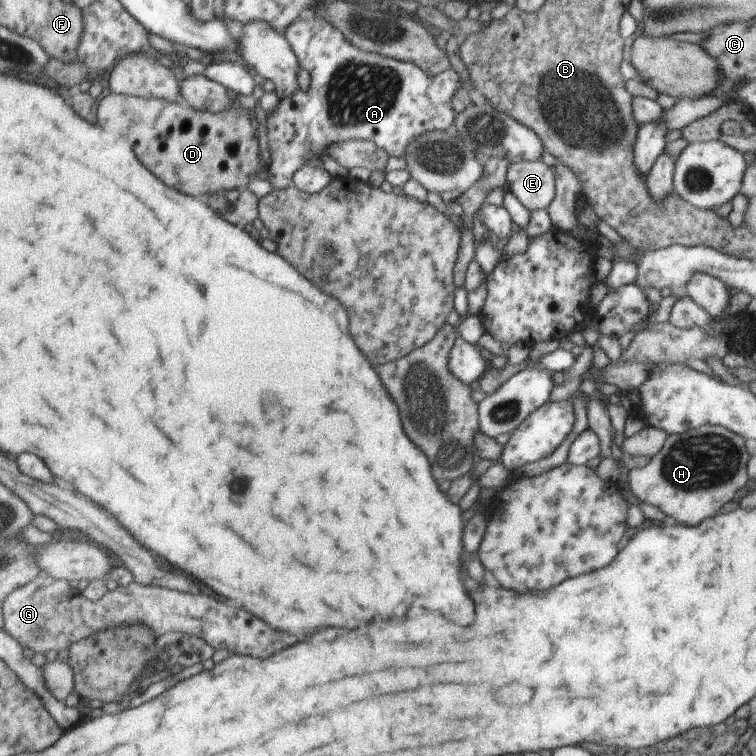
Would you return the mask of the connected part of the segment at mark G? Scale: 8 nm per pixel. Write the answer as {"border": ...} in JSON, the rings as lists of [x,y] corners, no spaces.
{"border":[[[41,573],[35,582],[12,592],[1,607],[4,618],[2,629],[10,632],[20,646],[28,646],[34,653],[46,654],[48,658],[57,652],[71,652],[77,643],[97,636],[97,632],[109,632],[135,624],[149,625],[158,635],[181,631],[202,638],[214,649],[226,648],[233,655],[251,654],[257,658],[271,658],[275,640],[277,652],[295,642],[295,636],[277,634],[277,630],[267,626],[261,618],[231,604],[229,600],[217,600],[211,594],[193,596],[187,592],[145,586],[135,581],[126,586],[119,585],[101,600],[93,602],[74,591],[69,581]]]}

